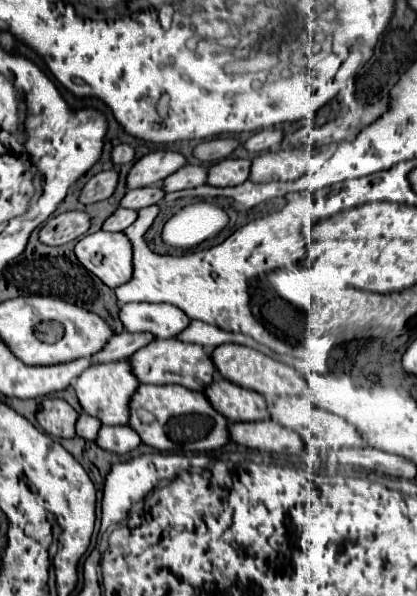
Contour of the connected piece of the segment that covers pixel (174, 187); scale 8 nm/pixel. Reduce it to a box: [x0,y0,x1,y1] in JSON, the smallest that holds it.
[162,165,208,193]

